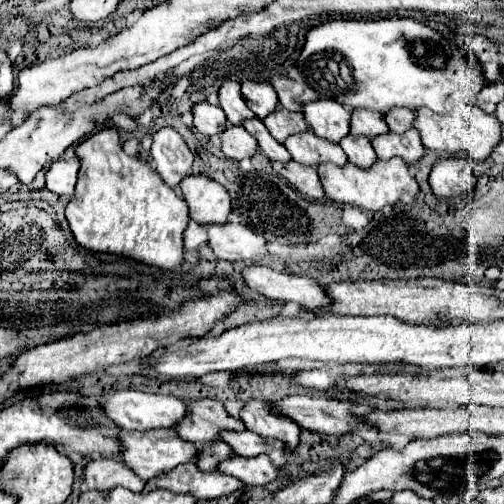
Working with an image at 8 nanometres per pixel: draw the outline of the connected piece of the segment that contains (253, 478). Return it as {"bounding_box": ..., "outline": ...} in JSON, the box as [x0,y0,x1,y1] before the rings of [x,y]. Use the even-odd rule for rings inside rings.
{"bounding_box":[218,456,280,486],"outline":[[[234,456],[218,466],[220,472],[230,474],[246,482],[248,486],[264,486],[280,476],[280,468],[274,466],[274,462],[268,456],[254,456],[254,458],[244,458],[244,456]]]}

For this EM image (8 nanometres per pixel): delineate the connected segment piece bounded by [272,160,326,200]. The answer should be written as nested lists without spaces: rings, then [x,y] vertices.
[[[272,162],[272,168],[276,170],[276,174],[280,174],[282,178],[286,178],[298,192],[302,192],[304,196],[312,198],[312,200],[324,200],[324,188],[320,186],[320,176],[316,172],[316,168],[310,166],[302,166],[298,162]]]

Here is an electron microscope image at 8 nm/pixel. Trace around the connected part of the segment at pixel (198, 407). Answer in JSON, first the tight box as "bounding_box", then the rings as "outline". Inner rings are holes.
{"bounding_box":[176,398,246,446],"outline":[[[206,398],[200,402],[188,404],[188,414],[186,414],[184,422],[180,422],[176,426],[176,430],[178,430],[180,438],[190,440],[198,446],[204,446],[210,442],[218,442],[220,432],[224,432],[224,430],[242,432],[242,430],[246,430],[246,426],[238,418],[232,418],[226,412],[222,402]]]}

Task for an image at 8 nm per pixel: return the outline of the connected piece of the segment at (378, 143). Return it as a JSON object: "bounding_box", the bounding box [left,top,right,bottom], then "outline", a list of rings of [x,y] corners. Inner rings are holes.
{"bounding_box":[372,128,426,164],"outline":[[[410,128],[404,134],[388,132],[388,134],[376,136],[372,140],[372,146],[374,146],[380,160],[388,160],[388,158],[398,156],[406,164],[416,164],[426,154],[426,148],[420,142],[420,134],[414,128]]]}

